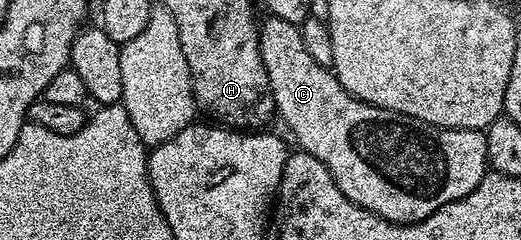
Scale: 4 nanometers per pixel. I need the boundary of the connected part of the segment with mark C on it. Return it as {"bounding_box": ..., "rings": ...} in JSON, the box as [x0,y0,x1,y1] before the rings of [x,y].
{"bounding_box":[259,16,490,224],"rings":[[[268,16],[265,21],[265,24],[263,21],[259,25],[260,53],[262,54],[262,62],[266,66],[266,74],[270,78],[270,90],[276,103],[276,112],[288,123],[293,138],[300,143],[297,145],[303,151],[314,154],[314,158],[318,158],[318,162],[322,162],[322,166],[326,166],[326,170],[330,170],[338,190],[342,190],[342,194],[346,194],[346,198],[350,198],[350,202],[378,214],[383,220],[388,220],[392,224],[416,224],[430,214],[434,214],[434,210],[438,210],[455,200],[466,198],[466,194],[470,194],[470,190],[474,190],[474,186],[478,186],[478,182],[482,182],[484,173],[489,171],[490,168],[488,165],[487,138],[483,131],[474,128],[436,128],[433,124],[423,124],[422,121],[409,116],[403,116],[397,112],[391,112],[385,108],[370,106],[366,102],[362,102],[357,96],[351,96],[340,85],[340,79],[332,68],[322,66],[318,62],[314,62],[314,58],[310,58],[310,53],[306,50],[306,42],[302,42],[302,34],[297,25],[286,22],[277,16]]]}

